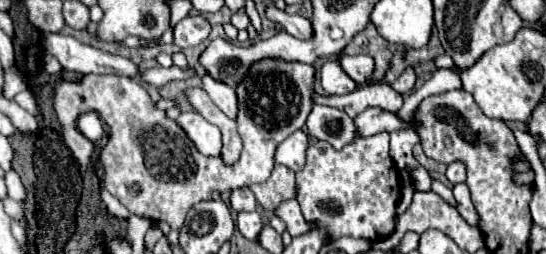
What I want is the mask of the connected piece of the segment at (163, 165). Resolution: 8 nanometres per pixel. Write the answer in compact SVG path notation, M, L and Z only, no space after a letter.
M259 60L251 64L243 82L237 84L239 100L239 132L243 138L243 152L237 164L225 166L221 158L203 156L187 138L187 134L169 120L163 110L157 110L141 84L125 76L97 76L87 74L81 82L57 82L55 84L55 112L63 126L65 144L71 148L79 164L89 166L93 162L95 144L77 132L75 120L81 112L97 112L109 126L111 138L101 148L101 160L105 168L107 190L137 216L149 220L165 220L173 230L183 226L185 214L197 202L219 198L225 190L237 190L243 186L265 182L275 166L275 148L305 126L313 100L315 66L285 62L285 60Z

